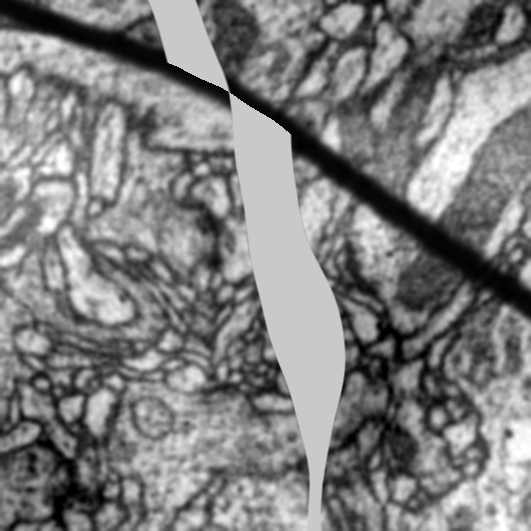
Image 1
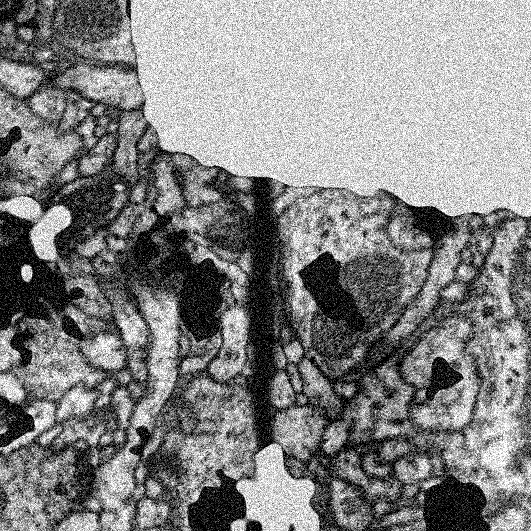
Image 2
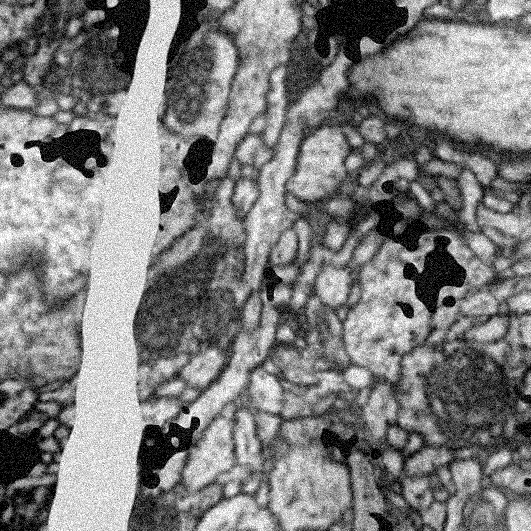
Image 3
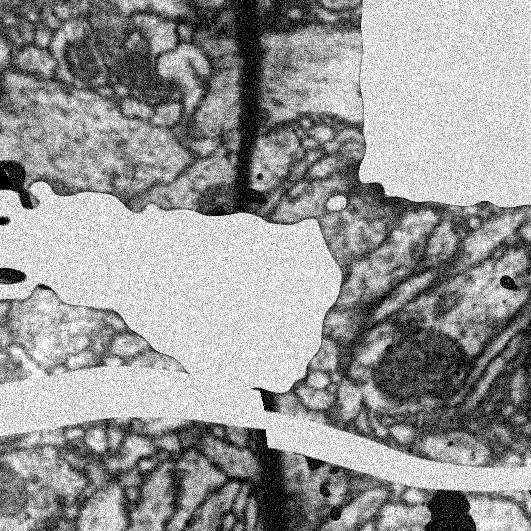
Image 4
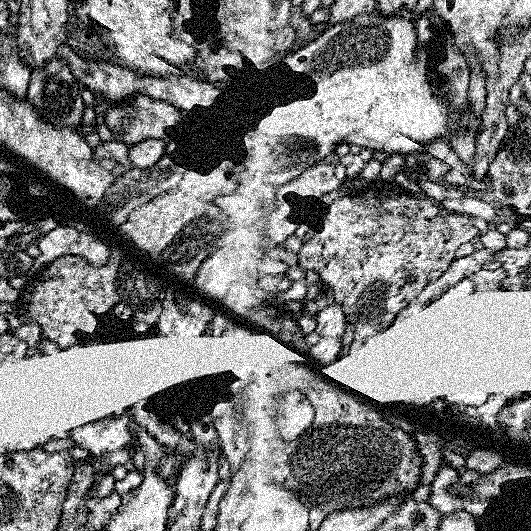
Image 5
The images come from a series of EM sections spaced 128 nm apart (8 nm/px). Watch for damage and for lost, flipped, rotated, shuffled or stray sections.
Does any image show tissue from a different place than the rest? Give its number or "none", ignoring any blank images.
none

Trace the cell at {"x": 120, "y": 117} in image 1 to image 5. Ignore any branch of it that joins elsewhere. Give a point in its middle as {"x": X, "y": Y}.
{"x": 148, "y": 118}

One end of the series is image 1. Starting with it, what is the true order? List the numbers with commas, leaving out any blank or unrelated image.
1, 2, 5, 4, 3

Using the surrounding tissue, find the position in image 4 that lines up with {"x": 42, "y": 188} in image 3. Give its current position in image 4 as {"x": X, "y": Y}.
{"x": 111, "y": 162}

